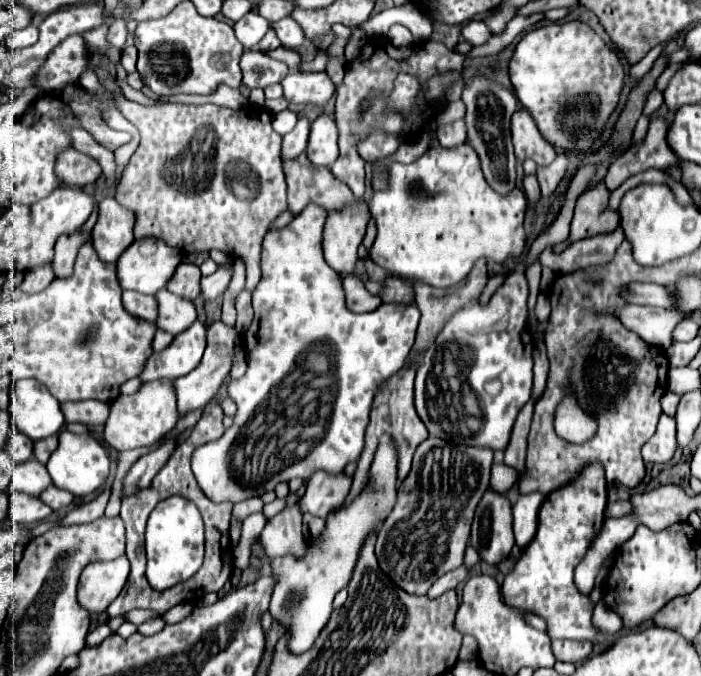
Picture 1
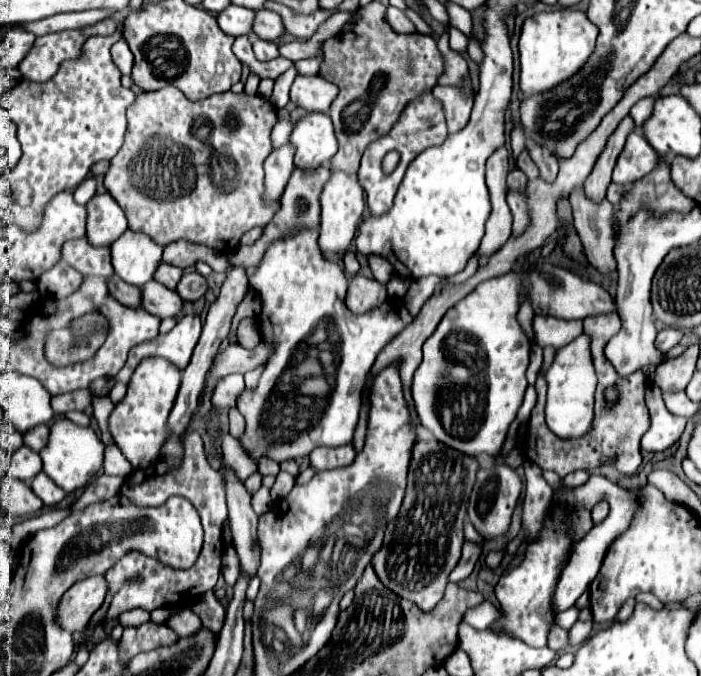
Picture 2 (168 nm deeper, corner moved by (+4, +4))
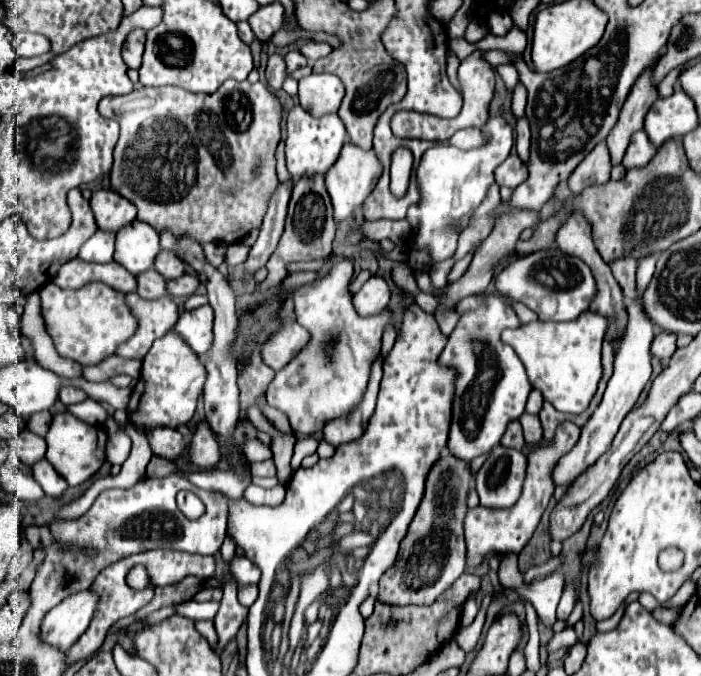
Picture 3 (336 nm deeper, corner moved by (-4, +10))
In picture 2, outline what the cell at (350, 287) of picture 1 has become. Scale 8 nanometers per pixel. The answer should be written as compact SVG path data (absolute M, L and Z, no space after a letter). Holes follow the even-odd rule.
M360 274L350 278L348 284L348 296L346 296L346 306L354 312L354 314L362 314L368 312L376 306L380 306L386 300L386 286L372 280L372 278L364 278Z

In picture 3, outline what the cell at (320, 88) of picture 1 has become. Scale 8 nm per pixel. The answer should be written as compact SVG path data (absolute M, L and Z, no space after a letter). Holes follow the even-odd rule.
M310 74L298 84L300 106L312 116L336 114L344 98L344 84L332 74Z

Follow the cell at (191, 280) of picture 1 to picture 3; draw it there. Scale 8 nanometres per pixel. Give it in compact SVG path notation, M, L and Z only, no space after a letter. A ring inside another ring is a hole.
M160 250L156 260L154 260L154 268L166 280L174 280L174 278L180 278L184 274L184 262L180 258L176 258L172 250Z

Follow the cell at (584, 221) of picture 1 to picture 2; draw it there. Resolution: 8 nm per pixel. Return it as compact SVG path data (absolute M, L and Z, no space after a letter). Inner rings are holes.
M624 118L620 122L620 126L614 130L612 138L608 140L608 146L604 148L604 154L600 154L592 174L588 176L588 182L584 184L584 194L588 200L592 200L594 204L600 204L604 198L606 198L606 190L608 190L608 184L610 184L610 176L612 176L612 168L616 164L616 158L618 154L622 152L624 148L624 142L626 142L626 136L634 130L634 122L632 118Z

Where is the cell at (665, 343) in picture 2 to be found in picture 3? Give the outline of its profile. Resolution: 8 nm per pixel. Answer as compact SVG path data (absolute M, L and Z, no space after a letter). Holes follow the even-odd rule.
M662 332L652 340L650 352L652 356L660 358L660 360L668 360L676 350L676 336L672 336L670 332Z

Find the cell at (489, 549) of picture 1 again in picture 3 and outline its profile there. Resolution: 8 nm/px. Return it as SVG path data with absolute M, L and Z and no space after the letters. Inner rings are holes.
M498 444L476 474L480 504L488 508L510 508L520 498L524 476L526 456L514 448Z

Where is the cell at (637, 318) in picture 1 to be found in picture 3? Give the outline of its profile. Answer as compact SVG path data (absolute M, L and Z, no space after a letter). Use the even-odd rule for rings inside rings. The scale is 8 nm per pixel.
M548 248L508 264L496 276L494 290L506 300L522 302L532 312L536 312L540 320L568 322L568 320L576 320L584 310L588 310L596 294L596 282L590 268L580 258L568 256L558 248Z

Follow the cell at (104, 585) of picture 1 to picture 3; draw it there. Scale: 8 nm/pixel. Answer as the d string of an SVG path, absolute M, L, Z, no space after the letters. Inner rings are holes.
M90 590L78 592L48 612L40 624L40 640L66 652L88 628L98 596Z

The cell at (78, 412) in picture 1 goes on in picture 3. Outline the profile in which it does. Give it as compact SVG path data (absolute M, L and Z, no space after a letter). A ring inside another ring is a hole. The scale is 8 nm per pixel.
M62 386L60 392L58 392L58 398L60 398L60 402L62 402L64 406L68 406L68 404L84 402L88 396L86 396L86 392L80 390L80 388L74 388L74 386Z

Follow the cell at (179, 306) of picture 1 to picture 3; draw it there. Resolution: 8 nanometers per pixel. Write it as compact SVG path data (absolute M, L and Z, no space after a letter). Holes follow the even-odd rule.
M146 270L136 276L136 294L144 300L158 300L166 296L166 280L156 270Z

